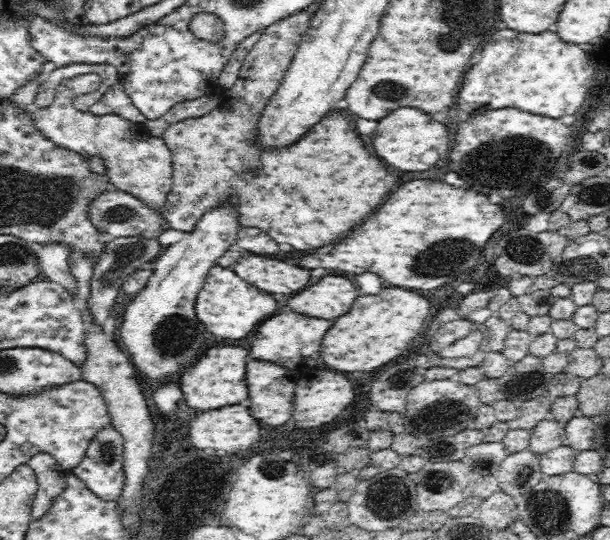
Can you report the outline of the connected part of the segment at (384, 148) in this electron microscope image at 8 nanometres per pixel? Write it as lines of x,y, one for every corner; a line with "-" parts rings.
398,108
378,122
378,128
372,132
372,144
388,164
406,172
422,172
448,154
448,132
442,122
432,120
432,116
422,110

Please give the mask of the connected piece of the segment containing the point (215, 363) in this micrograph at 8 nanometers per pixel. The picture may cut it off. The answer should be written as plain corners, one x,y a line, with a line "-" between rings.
212,346
208,348
194,366
190,366
180,376
180,388
190,408
212,410
222,406
232,406
248,398
246,388
246,356
248,350
240,346

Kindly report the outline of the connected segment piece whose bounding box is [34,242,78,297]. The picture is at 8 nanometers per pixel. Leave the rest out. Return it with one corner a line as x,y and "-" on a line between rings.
58,242
34,246
40,271
44,272
50,281
62,284
73,297
77,297
78,288
76,288
76,281
70,273
70,265
68,264
68,254
72,251
72,247
68,243

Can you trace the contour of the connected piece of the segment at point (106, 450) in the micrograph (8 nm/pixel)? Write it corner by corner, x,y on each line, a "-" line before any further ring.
110,422
100,429
90,441
82,462
73,468
73,473
87,486
88,490
100,499
108,501
118,500
122,496
125,485
123,463
123,436

